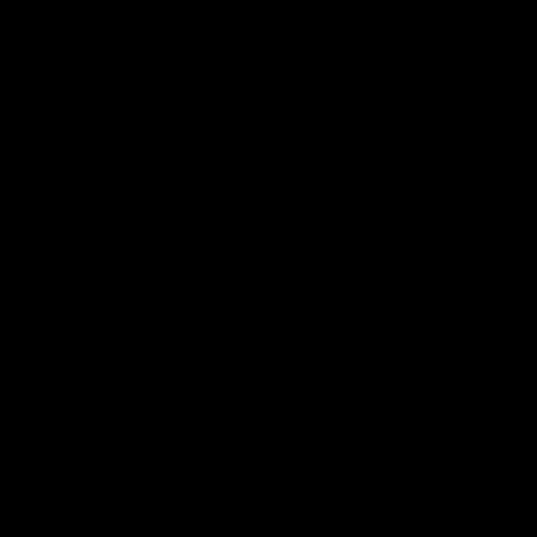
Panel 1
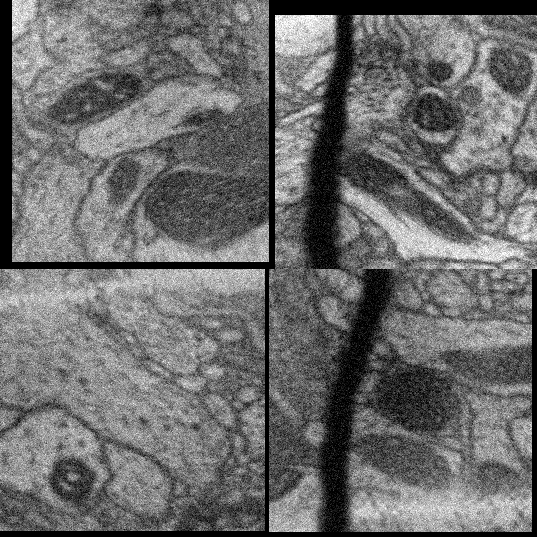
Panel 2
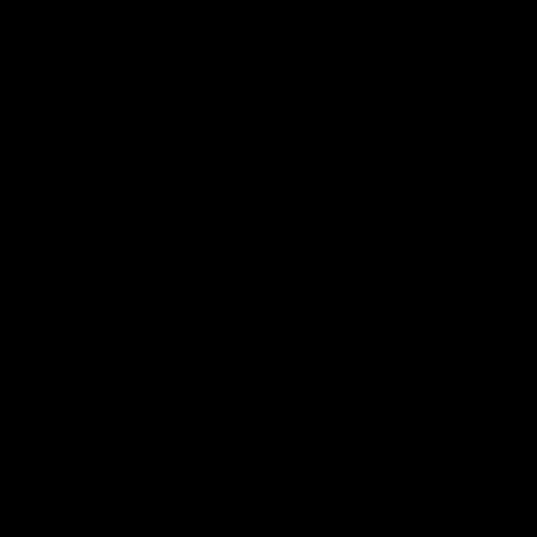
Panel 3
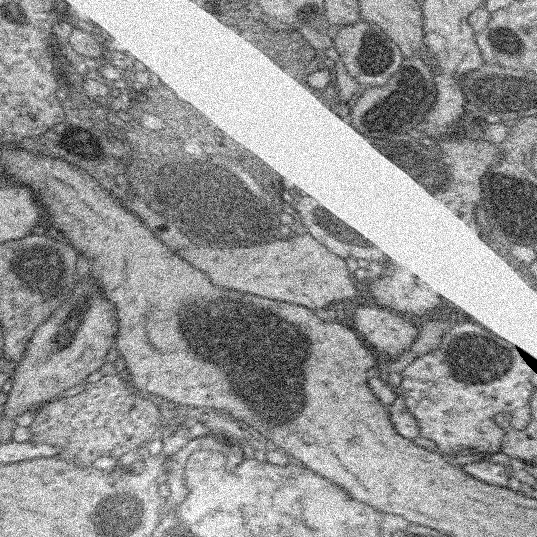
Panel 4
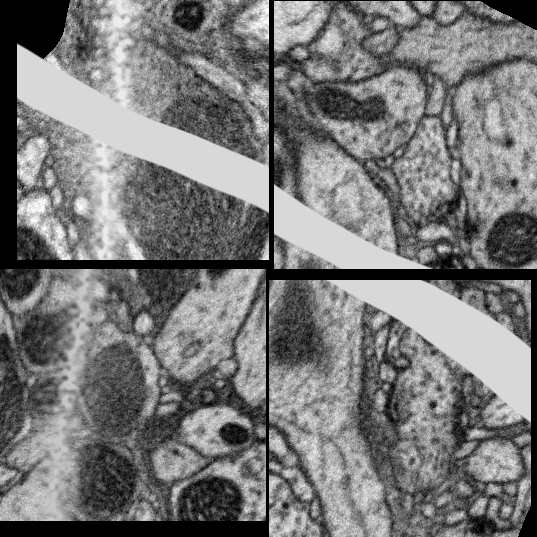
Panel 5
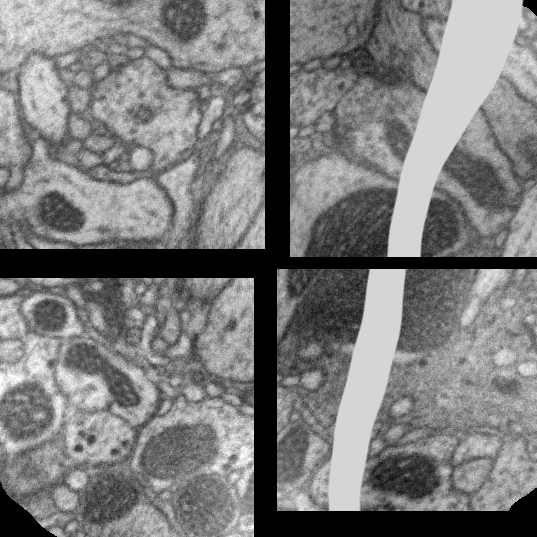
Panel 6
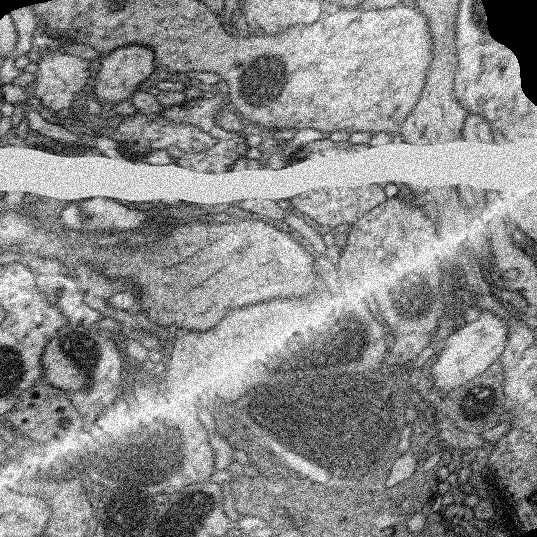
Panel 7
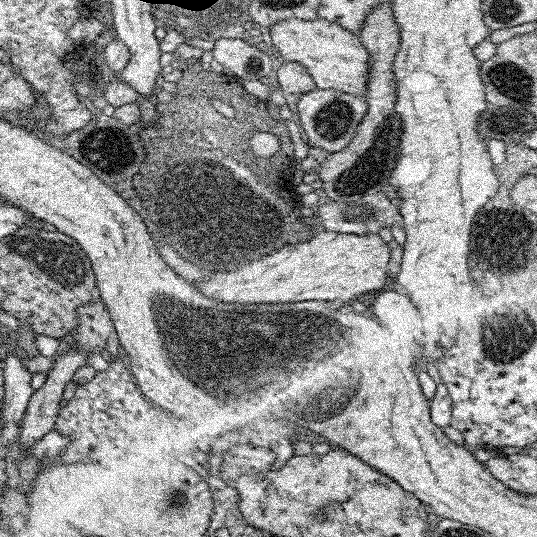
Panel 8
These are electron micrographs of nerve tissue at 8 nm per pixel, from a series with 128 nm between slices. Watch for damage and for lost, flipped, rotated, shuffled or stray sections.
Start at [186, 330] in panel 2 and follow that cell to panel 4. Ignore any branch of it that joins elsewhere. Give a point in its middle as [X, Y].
[96, 423]

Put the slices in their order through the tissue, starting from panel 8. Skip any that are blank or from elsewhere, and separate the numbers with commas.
8, 4, 5, 7, 6, 2

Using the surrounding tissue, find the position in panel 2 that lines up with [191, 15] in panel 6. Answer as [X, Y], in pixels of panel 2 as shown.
[183, 463]

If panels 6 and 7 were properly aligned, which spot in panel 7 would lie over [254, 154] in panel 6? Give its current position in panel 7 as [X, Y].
[270, 247]

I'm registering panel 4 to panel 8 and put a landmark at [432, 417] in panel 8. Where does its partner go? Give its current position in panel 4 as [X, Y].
[392, 429]

